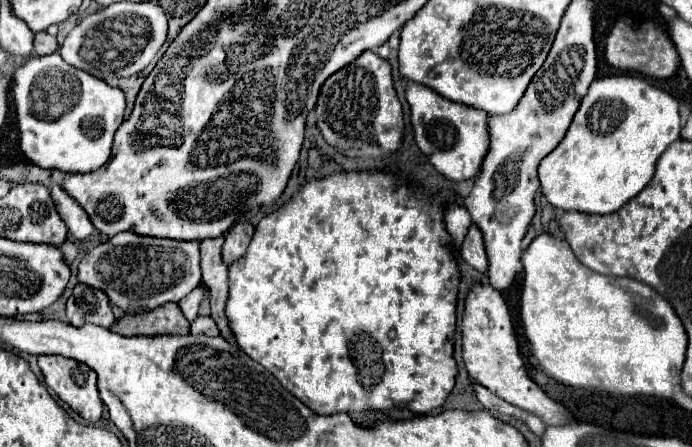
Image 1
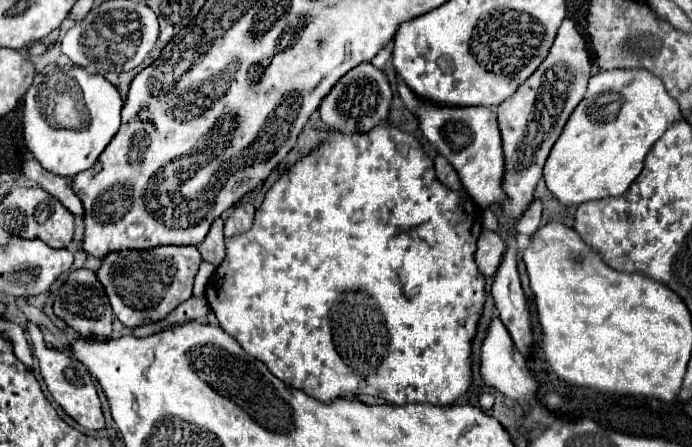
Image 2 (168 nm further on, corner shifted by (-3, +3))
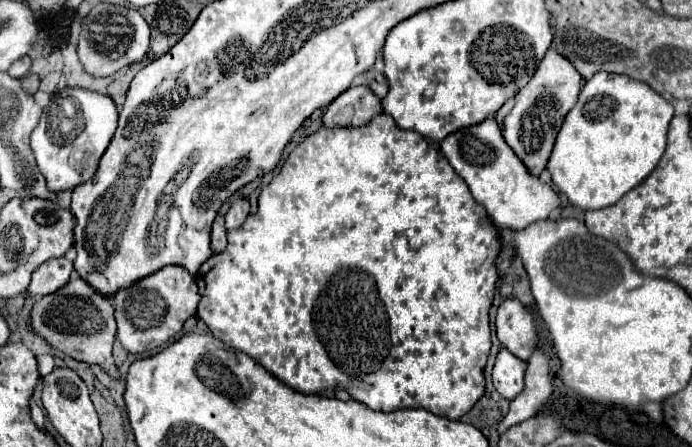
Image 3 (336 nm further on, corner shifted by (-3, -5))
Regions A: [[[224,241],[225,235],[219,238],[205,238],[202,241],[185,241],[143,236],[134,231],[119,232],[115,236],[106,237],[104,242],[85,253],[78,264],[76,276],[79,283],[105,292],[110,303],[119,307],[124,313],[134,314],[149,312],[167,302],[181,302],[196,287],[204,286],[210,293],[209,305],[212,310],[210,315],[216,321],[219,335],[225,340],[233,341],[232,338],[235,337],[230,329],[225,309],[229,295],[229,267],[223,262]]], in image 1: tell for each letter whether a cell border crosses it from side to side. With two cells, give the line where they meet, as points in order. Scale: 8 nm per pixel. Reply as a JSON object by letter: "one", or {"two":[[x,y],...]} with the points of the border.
{"A":{"two":[[200,241],[199,254],[202,285]]}}

